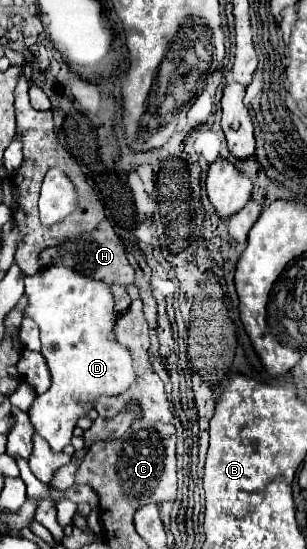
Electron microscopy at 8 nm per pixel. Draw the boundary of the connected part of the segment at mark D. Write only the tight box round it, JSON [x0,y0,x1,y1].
[25,261,135,453]

